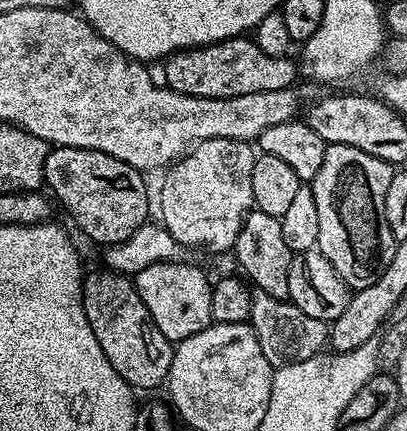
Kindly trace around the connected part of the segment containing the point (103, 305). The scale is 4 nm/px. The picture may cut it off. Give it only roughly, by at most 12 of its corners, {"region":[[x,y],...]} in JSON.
{"region":[[88,271],[83,309],[109,366],[160,387],[175,349],[134,283]]}

